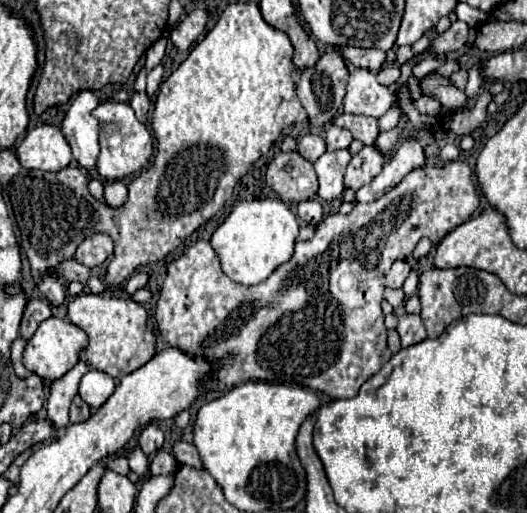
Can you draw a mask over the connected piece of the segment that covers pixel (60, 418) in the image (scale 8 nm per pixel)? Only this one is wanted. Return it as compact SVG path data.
M79 362L75 364L61 380L51 384L51 394L47 398L47 418L59 430L69 424L69 406L77 394L77 384L83 374L89 372L89 366Z

